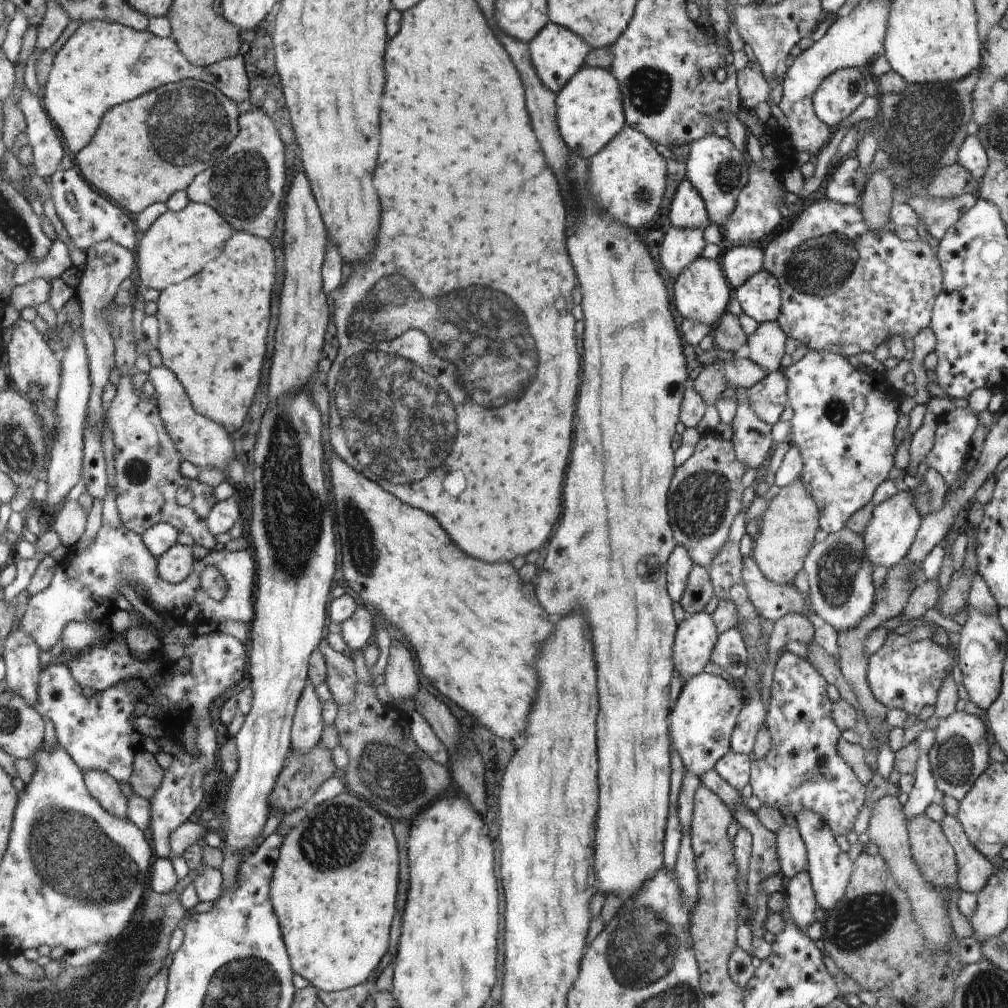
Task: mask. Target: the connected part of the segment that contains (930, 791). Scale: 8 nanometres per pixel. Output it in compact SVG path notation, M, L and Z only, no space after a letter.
M924 729L920 736L916 739L920 746L920 758L916 762L915 783L910 791L908 801L903 806L904 816L906 816L906 824L910 824L914 818L922 816L926 808L939 797L938 786L932 774L932 766L930 766L929 752L934 744L936 730Z

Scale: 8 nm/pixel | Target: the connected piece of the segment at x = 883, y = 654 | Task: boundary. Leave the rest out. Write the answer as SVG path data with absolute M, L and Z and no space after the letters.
M890 630L885 644L868 660L867 683L876 700L888 710L898 708L909 715L919 716L924 706L936 702L936 690L940 688L938 682L952 664L954 656L948 652L948 648L942 648L934 640L912 641L907 635L898 635Z

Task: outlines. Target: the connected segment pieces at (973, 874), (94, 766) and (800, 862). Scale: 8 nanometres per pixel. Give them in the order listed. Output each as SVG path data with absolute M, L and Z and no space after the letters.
M946 814L939 823L955 850L959 864L958 886L961 891L978 894L996 869L992 868L992 863L970 844L957 818Z
M55 661L42 670L40 702L36 704L36 710L53 721L58 741L82 766L82 770L104 770L118 782L131 784L139 748L134 744L134 734L138 720L136 708L141 701L141 696L138 696L140 681L132 678L88 698L65 661Z
M787 823L775 832L780 874L786 879L807 870L807 846L799 830Z

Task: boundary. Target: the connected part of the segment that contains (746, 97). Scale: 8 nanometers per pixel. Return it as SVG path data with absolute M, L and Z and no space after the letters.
M746 66L736 72L737 87L742 106L754 112L756 105L766 102L769 98L770 88L764 75Z

